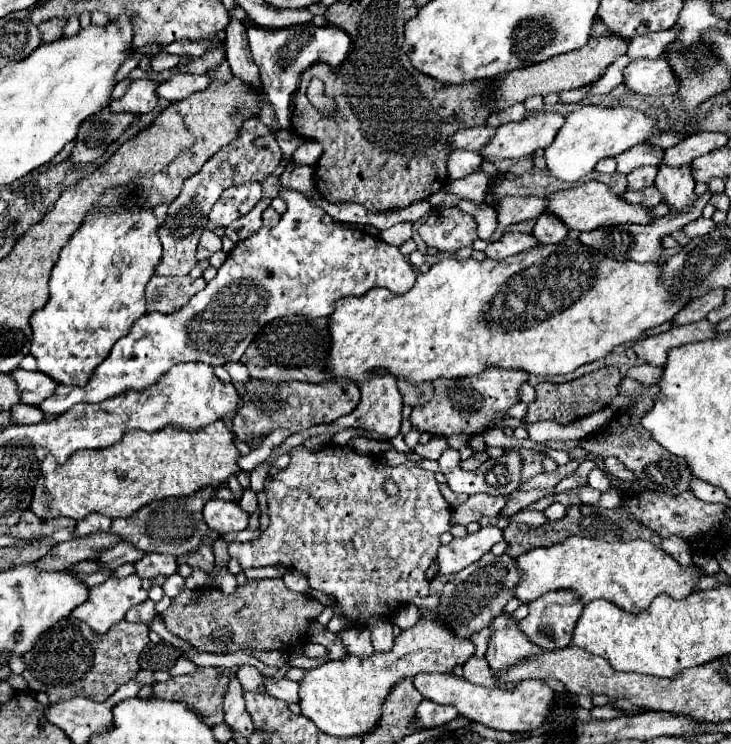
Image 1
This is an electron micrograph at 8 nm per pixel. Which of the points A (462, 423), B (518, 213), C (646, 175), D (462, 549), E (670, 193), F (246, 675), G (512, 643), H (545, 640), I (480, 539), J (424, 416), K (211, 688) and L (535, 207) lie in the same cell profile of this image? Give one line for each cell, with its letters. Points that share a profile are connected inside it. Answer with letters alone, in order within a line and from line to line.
A J
B L
C
D I
E
F
G
H
K

